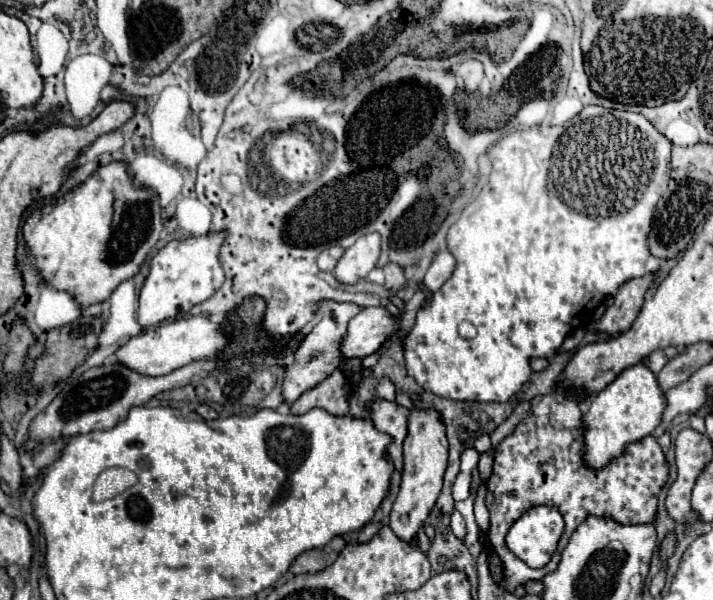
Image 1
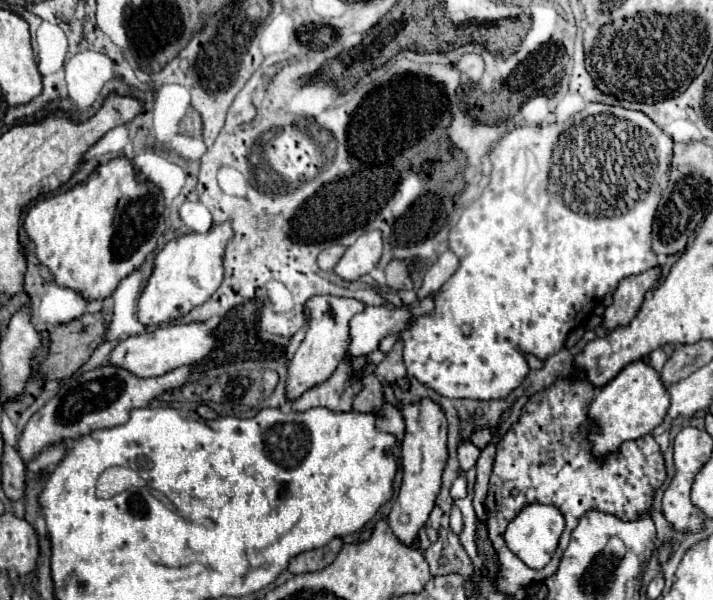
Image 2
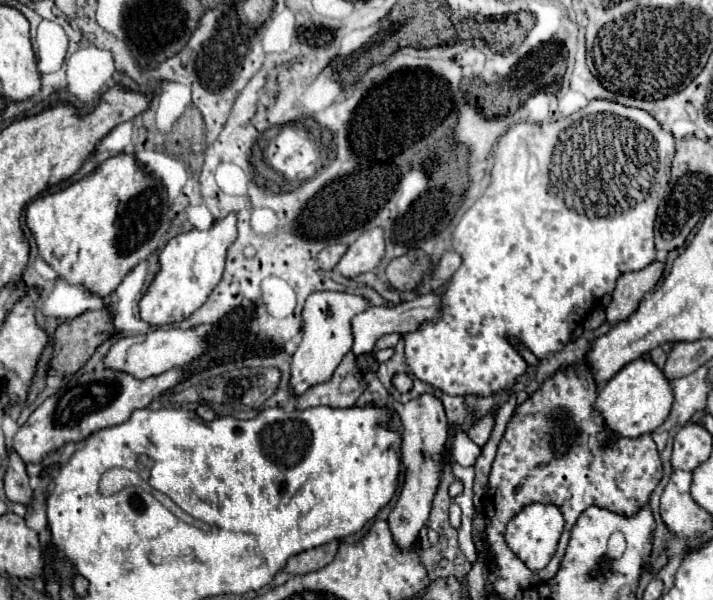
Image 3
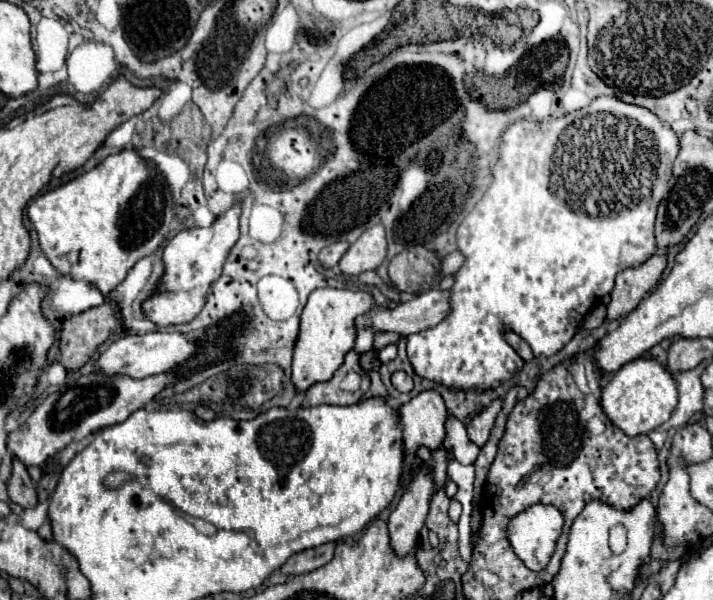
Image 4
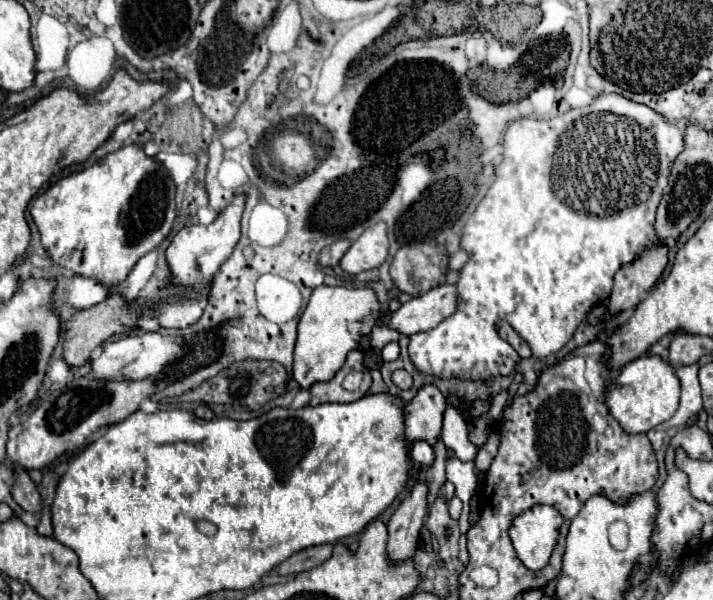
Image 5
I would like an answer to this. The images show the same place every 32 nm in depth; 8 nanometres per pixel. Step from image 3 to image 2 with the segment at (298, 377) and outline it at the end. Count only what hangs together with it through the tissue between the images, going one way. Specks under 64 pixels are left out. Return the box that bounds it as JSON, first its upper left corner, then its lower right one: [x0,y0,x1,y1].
[286,296,364,402]

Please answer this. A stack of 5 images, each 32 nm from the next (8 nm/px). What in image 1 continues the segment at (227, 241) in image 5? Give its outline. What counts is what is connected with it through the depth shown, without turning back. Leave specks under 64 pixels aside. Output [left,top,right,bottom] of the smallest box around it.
[138,234,224,330]

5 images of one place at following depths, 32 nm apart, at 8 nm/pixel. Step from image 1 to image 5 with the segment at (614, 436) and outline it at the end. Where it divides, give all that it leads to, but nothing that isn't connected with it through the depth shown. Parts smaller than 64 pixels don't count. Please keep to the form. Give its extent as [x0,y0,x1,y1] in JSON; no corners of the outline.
[606,354,680,434]

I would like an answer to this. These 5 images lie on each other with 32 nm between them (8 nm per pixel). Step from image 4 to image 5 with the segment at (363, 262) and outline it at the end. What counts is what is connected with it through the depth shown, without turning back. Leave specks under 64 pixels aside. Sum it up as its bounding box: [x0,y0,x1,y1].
[340,222,388,274]

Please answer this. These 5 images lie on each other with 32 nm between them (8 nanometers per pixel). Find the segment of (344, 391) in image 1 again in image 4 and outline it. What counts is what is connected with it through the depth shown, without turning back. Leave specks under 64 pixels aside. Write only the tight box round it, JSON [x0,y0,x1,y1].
[302,352,370,408]

